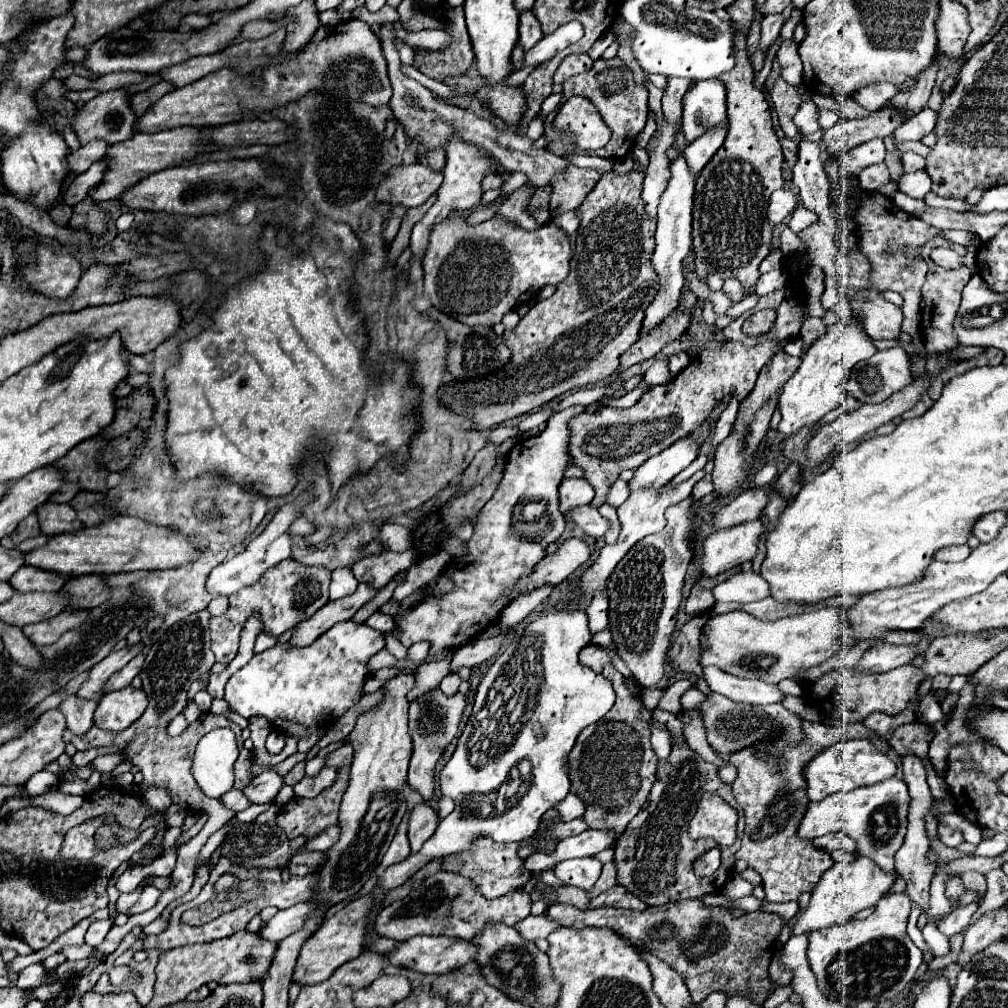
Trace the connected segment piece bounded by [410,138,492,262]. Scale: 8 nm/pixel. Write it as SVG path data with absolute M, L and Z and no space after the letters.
M452 138L448 148L446 148L446 156L448 156L448 162L446 162L446 168L444 168L444 182L438 190L438 200L436 204L426 212L426 216L414 226L412 230L412 236L410 236L410 250L412 250L412 256L410 256L410 262L424 256L426 248L428 248L428 238L430 238L430 228L434 228L434 224L438 220L444 220L448 216L450 210L454 208L460 208L460 210L468 210L468 208L474 208L480 204L480 196L482 196L482 190L480 190L480 182L482 178L490 172L490 164L492 164L492 158L484 158L484 152L476 146L470 146L458 138Z

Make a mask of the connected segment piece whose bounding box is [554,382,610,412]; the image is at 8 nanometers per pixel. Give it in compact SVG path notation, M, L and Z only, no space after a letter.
M600 382L598 386L592 386L592 388L578 390L578 392L566 396L562 402L558 402L558 404L554 406L554 412L560 412L560 410L564 410L564 408L568 408L568 406L574 406L574 404L582 404L582 406L594 404L596 400L602 398L602 394L608 394L608 392L610 392L610 390L608 390L608 386L606 386L604 382Z

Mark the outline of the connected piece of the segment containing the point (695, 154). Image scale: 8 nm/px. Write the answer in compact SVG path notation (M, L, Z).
M722 122L722 124L718 124L718 128L712 128L712 132L706 132L702 138L688 144L688 148L684 150L684 156L686 156L686 162L690 164L690 170L696 176L706 166L706 162L716 154L716 150L724 142L726 134L728 134L728 124Z

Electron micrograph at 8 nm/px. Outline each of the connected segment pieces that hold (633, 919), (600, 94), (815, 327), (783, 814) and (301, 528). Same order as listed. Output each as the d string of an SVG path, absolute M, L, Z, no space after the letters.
M678 900L664 906L646 908L642 912L622 908L598 908L582 912L568 904L552 904L544 912L550 920L568 928L582 926L608 926L620 936L628 936L640 950L654 952L660 960L670 964L686 982L692 1000L698 1004L710 996L710 992L726 992L734 996L738 992L752 994L756 1004L762 1004L772 990L768 966L772 958L760 958L774 944L784 920L778 914L746 912L736 918L722 906L706 906L700 900Z
M614 56L610 60L596 60L590 70L564 82L562 98L586 96L596 106L596 110L600 112L606 126L612 130L610 142L602 150L598 150L598 156L602 156L602 158L622 160L628 150L632 152L632 148L636 146L636 136L640 134L640 130L646 124L648 90L644 86L636 84L632 76L634 76L632 70L618 56Z
M808 318L808 320L802 324L802 330L800 330L800 336L802 336L802 340L804 340L804 350L806 350L816 338L820 338L824 332L826 332L826 326L822 324L820 318Z
M802 720L802 742L790 744L782 738L760 740L750 748L730 754L730 762L736 766L738 774L732 784L732 794L746 816L746 828L742 836L742 846L736 852L738 860L744 860L748 868L762 876L762 886L766 890L768 902L790 902L798 900L804 892L812 892L820 876L834 864L832 854L814 848L812 840L798 836L798 824L806 814L806 764L816 758L828 746L848 740L866 738L878 752L888 754L892 748L884 738L872 732L864 722L846 726L826 726L820 722Z
M300 516L294 524L292 524L292 536L296 534L312 534L314 532L314 524L310 524L310 520L306 520L306 516Z

